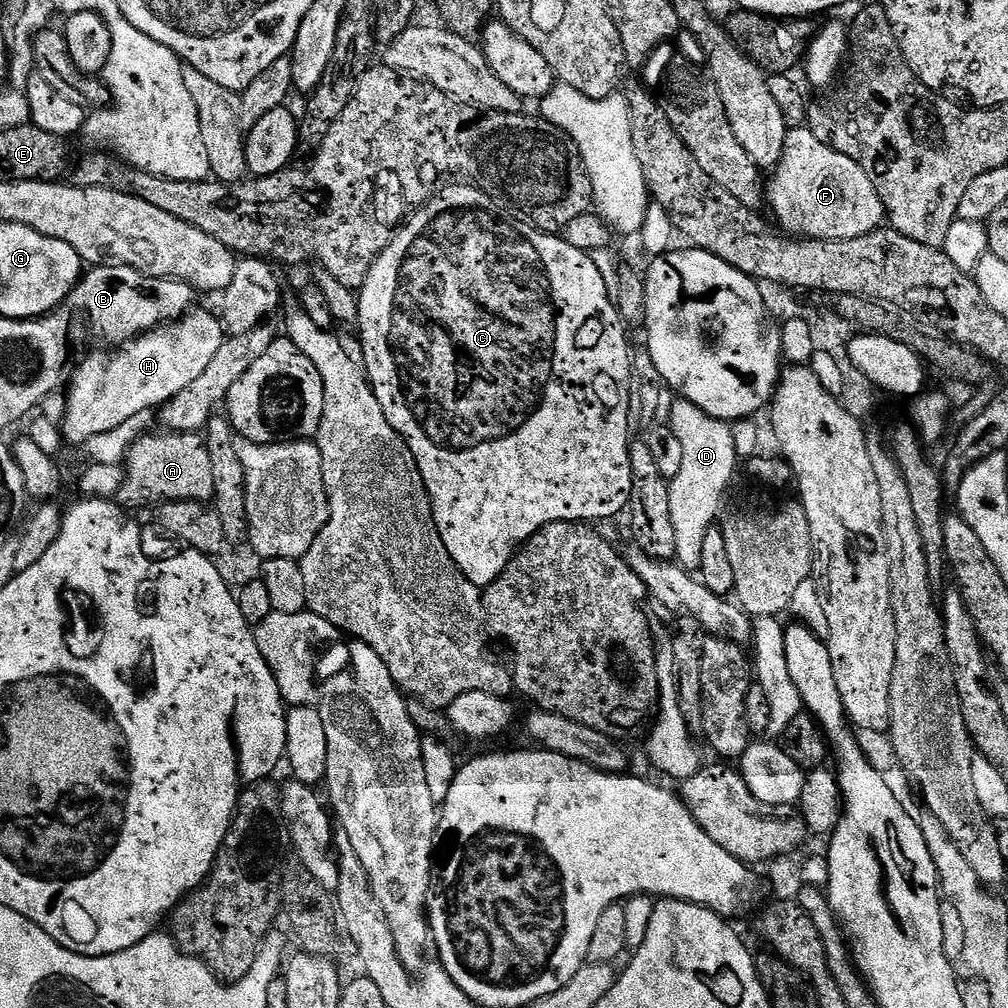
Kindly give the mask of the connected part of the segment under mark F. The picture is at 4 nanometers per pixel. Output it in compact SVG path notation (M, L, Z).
M807 126L788 129L782 158L766 180L766 204L785 233L810 240L862 238L886 220L884 203L866 170L846 154L826 146Z

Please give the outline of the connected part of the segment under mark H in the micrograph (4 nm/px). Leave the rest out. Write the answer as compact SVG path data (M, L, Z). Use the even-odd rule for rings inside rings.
M190 310L178 320L162 324L150 332L142 332L127 344L119 345L115 350L108 350L112 352L92 352L77 366L76 373L73 376L71 373L66 384L67 404L62 423L63 439L69 445L87 445L96 435L114 430L134 414L139 414L142 410L159 409L161 404L174 398L174 394L186 390L186 386L190 386L194 378L200 377L206 371L206 366L210 366L214 354L218 354L218 350L224 345L226 333L215 311L196 311Z

